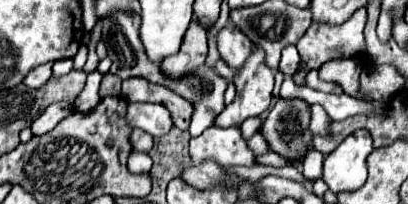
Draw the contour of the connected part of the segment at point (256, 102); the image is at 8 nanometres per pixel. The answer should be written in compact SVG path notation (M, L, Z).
M254 46L254 52L244 68L236 72L234 84L236 98L222 110L222 114L214 118L214 126L240 126L246 118L260 116L264 110L268 110L274 88L274 72L264 64L262 48Z

